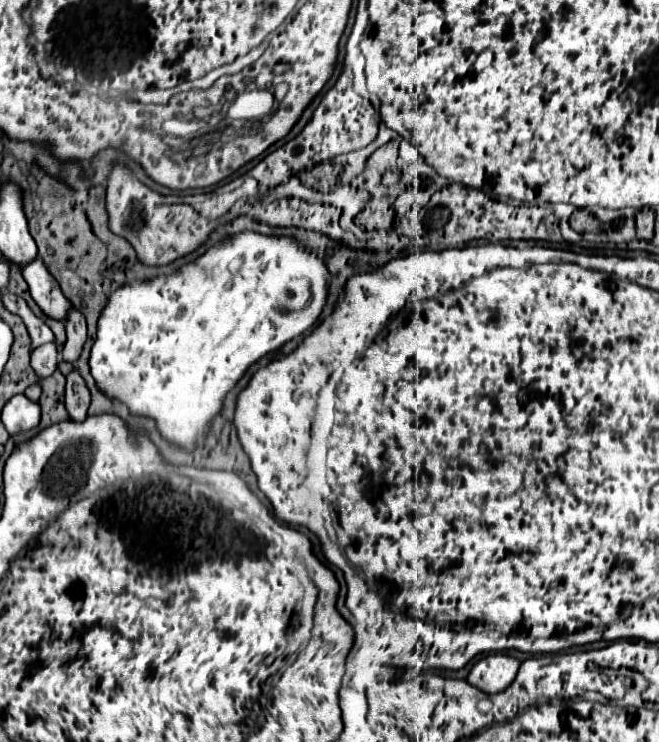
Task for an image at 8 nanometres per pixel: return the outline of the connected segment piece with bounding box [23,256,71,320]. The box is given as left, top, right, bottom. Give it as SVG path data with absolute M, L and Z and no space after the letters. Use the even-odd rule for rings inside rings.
M37 256L25 266L23 278L29 284L29 292L33 300L39 304L39 308L55 320L65 320L67 310L71 308L71 302L63 296L59 282L49 274L41 256Z

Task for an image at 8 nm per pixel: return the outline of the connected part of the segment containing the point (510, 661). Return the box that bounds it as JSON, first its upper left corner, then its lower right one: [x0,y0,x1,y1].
[467,654,519,694]

